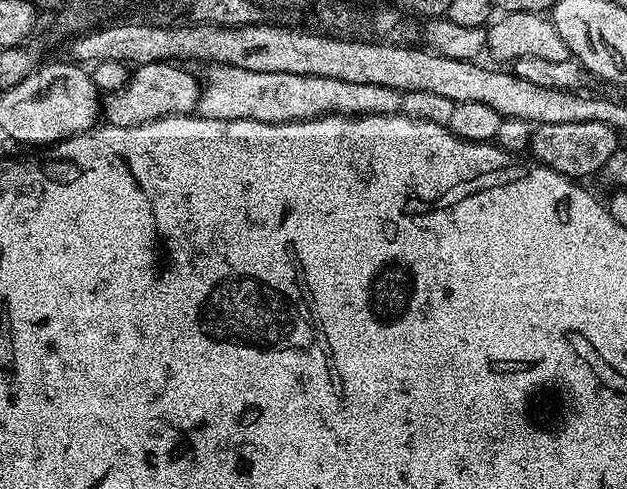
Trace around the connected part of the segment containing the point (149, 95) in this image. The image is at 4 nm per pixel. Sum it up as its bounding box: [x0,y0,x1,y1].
[102,62,202,127]

